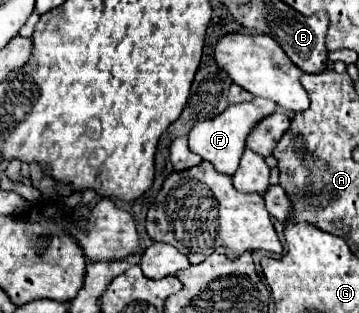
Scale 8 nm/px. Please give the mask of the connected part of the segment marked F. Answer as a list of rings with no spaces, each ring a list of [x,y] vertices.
[[[255,97],[251,103],[237,103],[237,105],[229,105],[221,115],[217,115],[215,119],[207,119],[207,121],[201,121],[197,123],[189,135],[187,135],[187,141],[189,141],[189,151],[191,153],[197,153],[201,155],[203,161],[209,161],[219,173],[225,173],[225,175],[233,175],[239,167],[239,159],[245,151],[245,139],[249,135],[249,131],[253,129],[253,125],[265,117],[265,115],[271,115],[273,111],[277,109],[277,105],[269,99],[263,99],[263,97]]]

